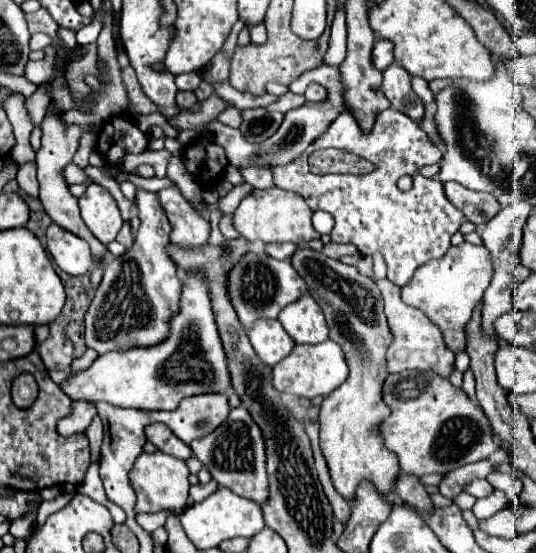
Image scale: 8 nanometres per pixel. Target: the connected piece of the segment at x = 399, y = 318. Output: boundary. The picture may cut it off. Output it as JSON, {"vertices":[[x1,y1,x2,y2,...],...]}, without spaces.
{"vertices":[[380,279,376,281,378,289,382,291,384,297,384,307,386,307,386,317,388,317,388,325,394,333,394,341,388,349,388,371,390,373,398,373,404,369,436,369,436,373,448,377,454,365,454,353,448,349,448,345,444,343,442,331,416,307,406,305,400,299,400,287,394,285,388,279]]}

